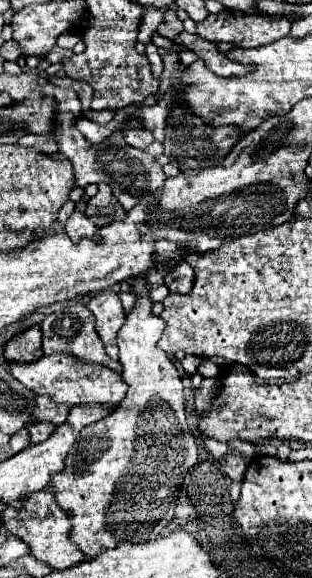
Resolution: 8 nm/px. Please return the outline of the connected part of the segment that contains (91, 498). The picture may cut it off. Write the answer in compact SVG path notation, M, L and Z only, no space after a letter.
M147 273L131 277L135 307L125 315L125 323L117 333L119 361L123 365L121 377L129 385L129 391L111 415L87 425L79 433L77 441L67 453L65 469L51 479L55 501L71 521L69 539L89 559L125 541L145 543L161 539L181 529L181 525L187 529L187 533L201 541L201 545L219 545L233 539L235 543L241 543L243 539L241 527L233 517L233 505L229 501L231 479L223 471L223 465L215 461L215 471L199 467L199 441L185 417L183 381L167 353L157 347L157 341L165 331L165 321L151 311L153 301L149 297L145 275Z

